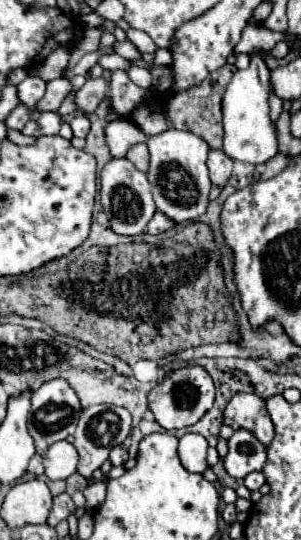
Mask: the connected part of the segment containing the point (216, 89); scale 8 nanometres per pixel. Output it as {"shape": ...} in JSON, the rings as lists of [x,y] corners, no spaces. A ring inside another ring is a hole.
{"shape":[[[225,64],[219,70],[211,72],[199,86],[187,88],[183,92],[175,92],[173,96],[167,98],[165,102],[165,120],[171,128],[177,130],[189,130],[203,138],[211,148],[221,148],[223,144],[223,122],[221,122],[221,98],[227,82],[231,80],[231,74],[235,74],[233,64]]]}

